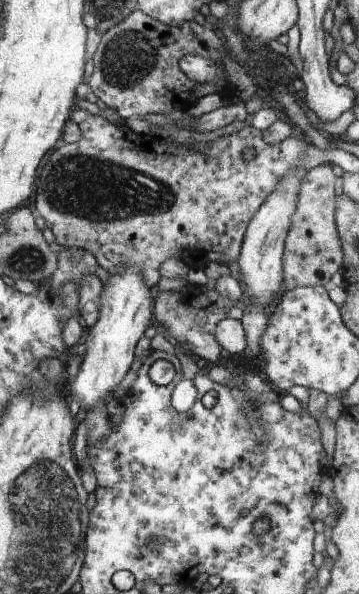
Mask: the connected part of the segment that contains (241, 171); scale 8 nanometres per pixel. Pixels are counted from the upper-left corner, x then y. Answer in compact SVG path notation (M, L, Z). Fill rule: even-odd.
M91 115L80 127L83 137L77 143L66 143L47 157L36 180L35 207L45 218L56 242L64 248L80 248L95 254L110 275L123 273L127 265L137 265L153 289L160 277L159 264L167 259L178 258L193 269L207 267L209 261L228 267L240 259L251 219L274 193L281 179L297 165L307 169L325 163L343 165L341 149L320 150L301 134L279 145L269 144L263 132L252 126L220 137L203 151L197 151L194 145L172 143L155 134L135 133L127 125L109 123L100 116ZM247 149L256 151L252 161L245 157Z

